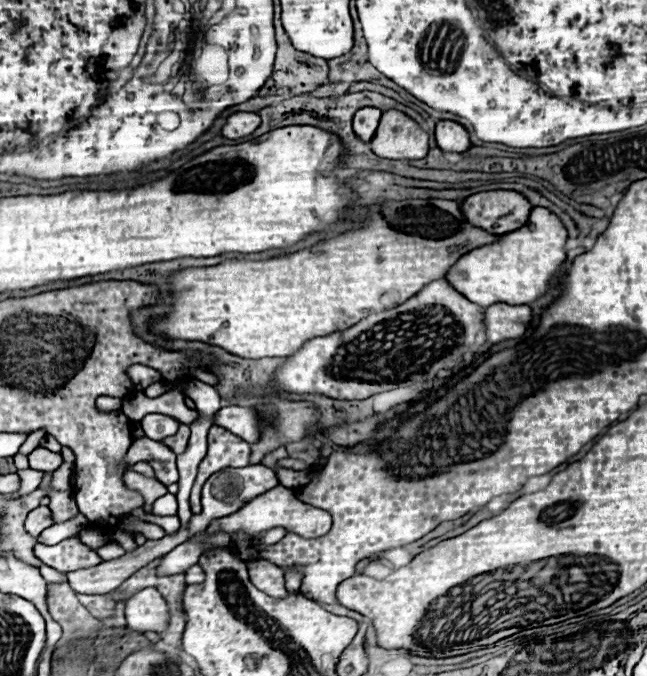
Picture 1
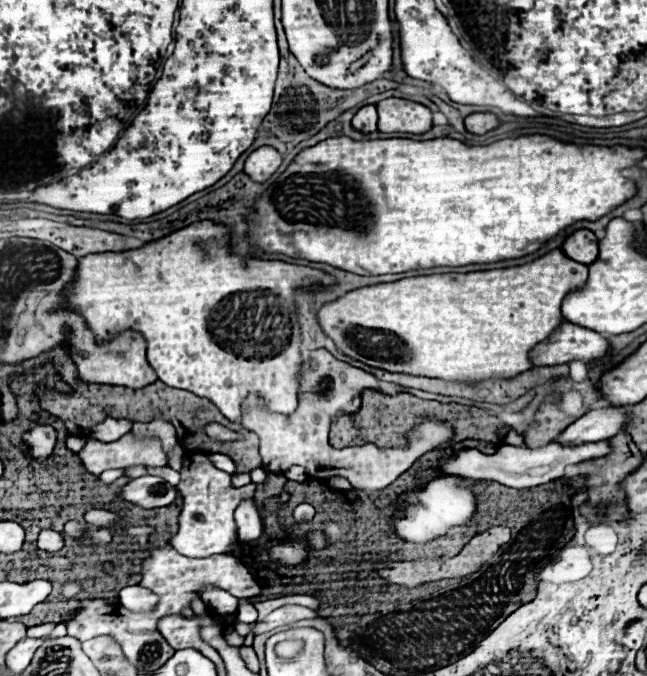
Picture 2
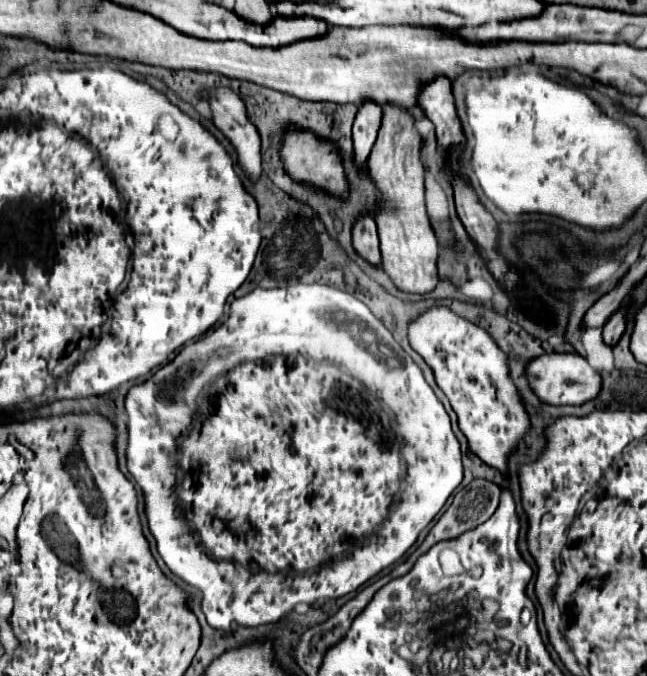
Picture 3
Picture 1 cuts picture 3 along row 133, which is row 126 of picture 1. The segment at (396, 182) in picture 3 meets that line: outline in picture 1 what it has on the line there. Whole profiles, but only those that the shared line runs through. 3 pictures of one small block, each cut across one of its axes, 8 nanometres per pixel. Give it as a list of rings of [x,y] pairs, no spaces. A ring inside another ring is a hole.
[[[398,110],[382,112],[380,128],[370,140],[370,148],[376,156],[388,160],[422,160],[428,154],[428,134]]]

